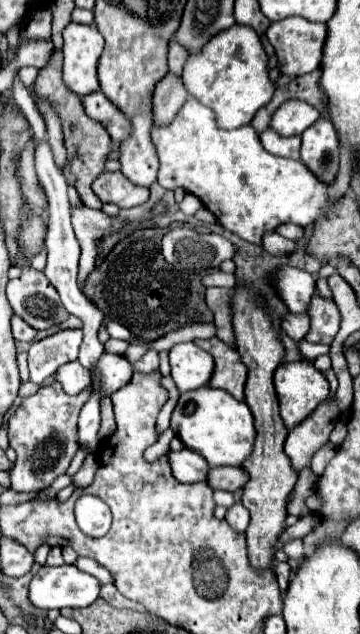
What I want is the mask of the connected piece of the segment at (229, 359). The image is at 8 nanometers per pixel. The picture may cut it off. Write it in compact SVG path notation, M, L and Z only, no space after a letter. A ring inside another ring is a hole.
M208 338L208 340L194 340L202 350L210 352L216 362L216 372L212 374L210 386L222 388L230 392L236 400L244 400L244 384L248 368L242 362L240 354L234 346L224 344L220 338Z

